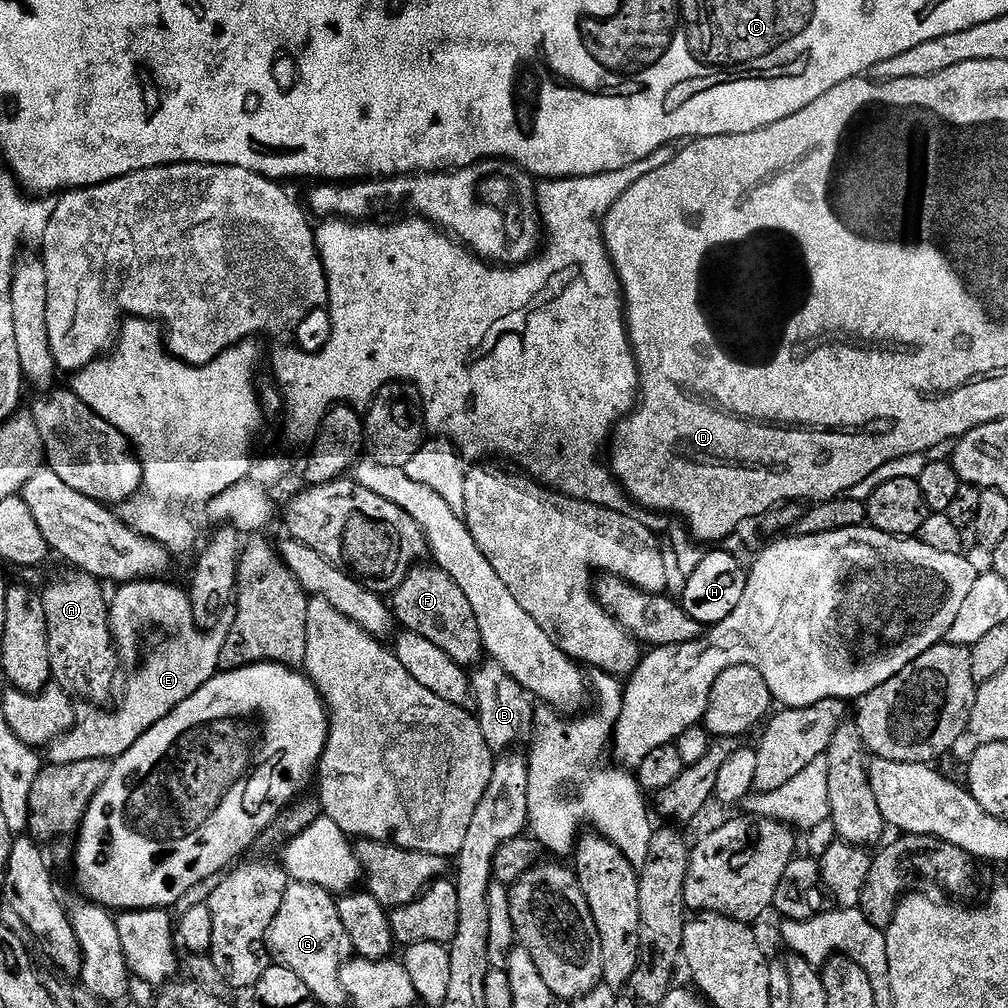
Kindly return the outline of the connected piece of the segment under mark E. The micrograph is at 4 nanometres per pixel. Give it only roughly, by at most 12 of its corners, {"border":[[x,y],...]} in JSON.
{"border":[[121,583],[108,622],[119,655],[173,635],[118,710],[79,703],[47,761],[114,760],[220,670],[234,604],[207,629],[187,591]]}

